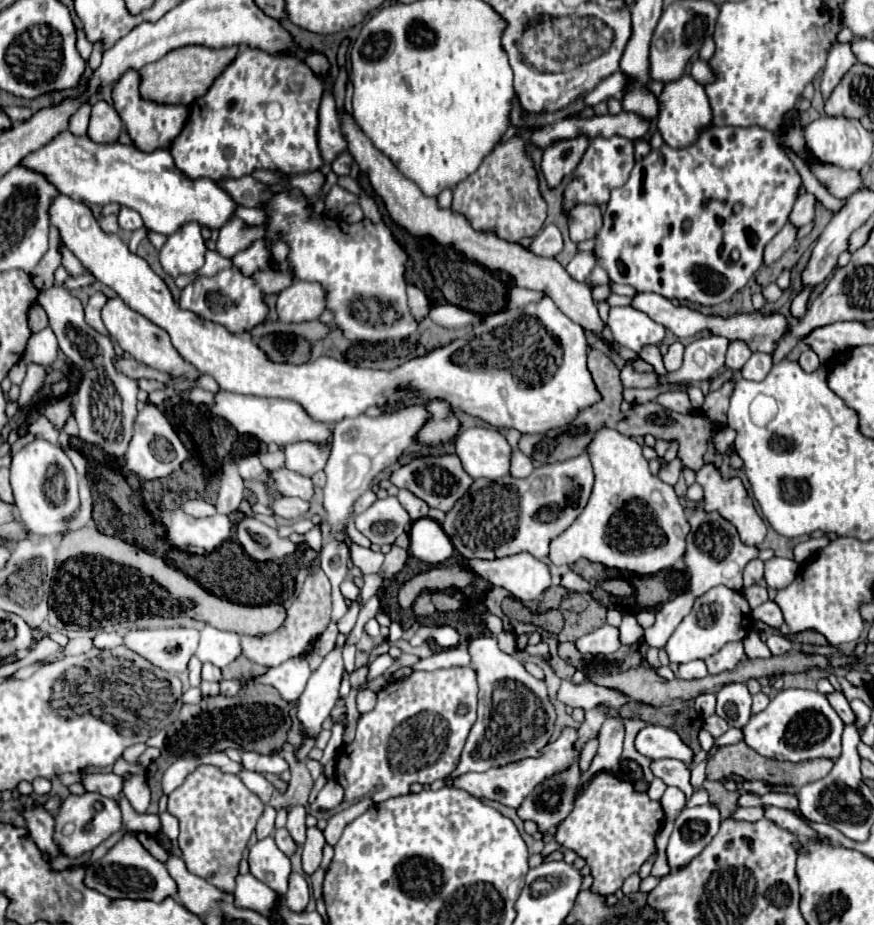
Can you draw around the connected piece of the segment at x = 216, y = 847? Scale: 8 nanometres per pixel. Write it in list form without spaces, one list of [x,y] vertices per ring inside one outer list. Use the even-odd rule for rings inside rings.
[[[213,765],[197,767],[185,783],[169,795],[169,813],[179,819],[179,847],[187,869],[221,891],[235,889],[241,853],[263,813],[261,799],[251,793],[237,775],[223,773]]]

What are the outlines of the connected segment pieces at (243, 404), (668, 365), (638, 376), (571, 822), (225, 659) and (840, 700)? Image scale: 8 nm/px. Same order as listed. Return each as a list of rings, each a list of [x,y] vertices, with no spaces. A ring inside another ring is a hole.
[[[221,391],[215,397],[217,397],[217,403],[211,409],[215,415],[227,419],[239,433],[253,435],[253,437],[261,439],[263,443],[277,443],[279,447],[285,447],[285,445],[297,443],[297,441],[311,441],[311,443],[325,445],[333,433],[331,423],[311,419],[299,403],[289,401],[289,399],[247,397],[247,395],[237,395],[231,391]]]
[[[675,341],[675,343],[669,347],[667,355],[663,357],[663,363],[665,363],[665,369],[667,369],[667,371],[677,371],[677,369],[681,367],[681,363],[683,363],[683,343]]]
[[[623,367],[619,377],[621,377],[623,387],[655,387],[659,375],[655,375],[655,373],[637,373],[631,367]]]
[[[603,771],[595,775],[587,789],[575,799],[575,807],[557,829],[555,841],[585,859],[593,877],[591,893],[611,895],[621,889],[629,875],[639,873],[641,865],[657,851],[655,835],[663,819],[665,813],[659,801],[635,791],[629,781]]]
[[[207,625],[201,631],[201,643],[199,643],[199,649],[195,655],[201,663],[209,661],[217,667],[225,667],[241,655],[239,635],[231,633],[231,631],[219,631],[219,629]]]
[[[835,691],[835,693],[827,695],[827,699],[829,699],[831,707],[837,711],[837,715],[843,719],[845,725],[847,725],[847,723],[855,723],[855,713],[851,711],[851,707],[849,707],[849,703],[847,703],[847,699],[843,697],[841,691]]]

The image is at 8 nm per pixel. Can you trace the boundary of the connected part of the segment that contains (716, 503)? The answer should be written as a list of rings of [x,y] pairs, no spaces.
[[[703,465],[699,471],[697,471],[697,483],[705,489],[705,511],[719,511],[727,521],[731,521],[737,531],[739,531],[739,537],[745,545],[761,545],[763,539],[765,539],[765,533],[767,533],[767,527],[765,527],[765,521],[759,517],[759,513],[755,511],[755,505],[753,505],[753,499],[749,497],[749,493],[745,491],[743,483],[735,477],[735,479],[729,479],[729,481],[723,481],[717,467],[713,465]]]

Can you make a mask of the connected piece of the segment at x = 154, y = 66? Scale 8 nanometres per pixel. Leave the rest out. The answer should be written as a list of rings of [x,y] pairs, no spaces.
[[[187,45],[169,51],[163,59],[145,65],[141,73],[141,95],[157,103],[181,103],[191,105],[195,99],[203,97],[211,83],[225,71],[225,67],[237,57],[237,47],[209,49],[201,45]]]

